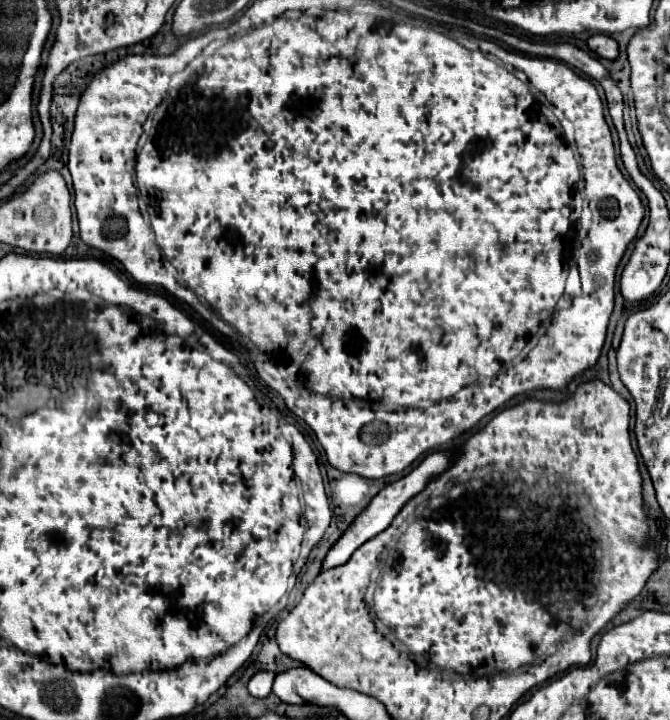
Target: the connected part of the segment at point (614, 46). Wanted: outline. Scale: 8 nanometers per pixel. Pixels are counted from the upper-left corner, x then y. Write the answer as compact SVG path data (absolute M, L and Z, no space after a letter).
M602 33L600 35L592 35L588 39L588 47L598 57L604 57L604 59L616 59L618 57L618 43L608 35L602 35Z

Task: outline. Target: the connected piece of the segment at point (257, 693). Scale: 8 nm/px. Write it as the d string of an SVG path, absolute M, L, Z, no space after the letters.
M258 671L252 675L250 683L248 683L248 691L254 697L266 697L272 689L272 681L274 681L274 673L272 671Z

